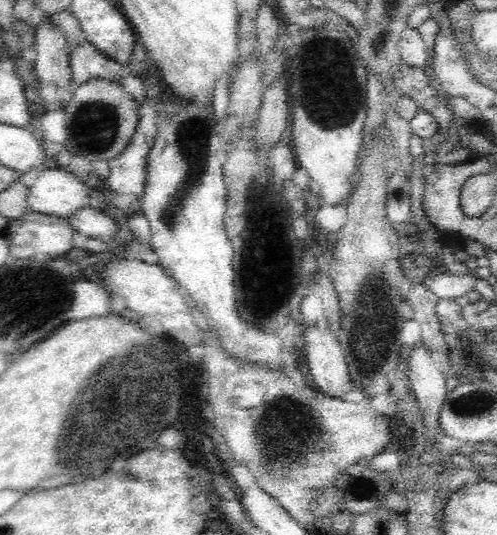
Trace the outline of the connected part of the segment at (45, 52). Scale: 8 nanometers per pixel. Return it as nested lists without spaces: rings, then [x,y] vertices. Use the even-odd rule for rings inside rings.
[[[45,18],[37,26],[35,34],[35,72],[43,82],[57,84],[61,88],[69,86],[73,72],[71,72],[71,44],[61,26],[53,24],[51,18]]]

